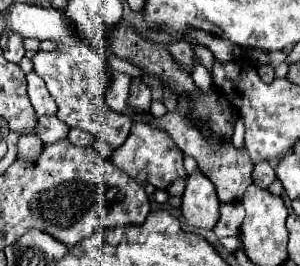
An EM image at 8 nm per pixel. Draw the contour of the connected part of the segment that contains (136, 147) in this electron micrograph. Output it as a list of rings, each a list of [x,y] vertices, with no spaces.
[[[142,122],[133,123],[128,139],[110,157],[110,161],[118,169],[124,169],[124,173],[128,173],[134,181],[152,183],[156,189],[168,189],[170,183],[188,175],[184,171],[182,159],[184,159],[184,153],[176,147],[176,143],[168,137],[168,133]]]

